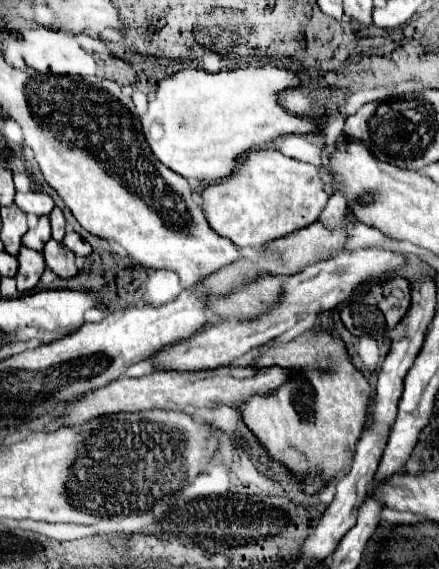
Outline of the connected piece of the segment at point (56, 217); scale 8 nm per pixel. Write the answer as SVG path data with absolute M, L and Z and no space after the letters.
M54 208L50 212L50 224L52 224L52 238L62 242L64 240L64 224L66 224L66 220L64 220L64 214L60 212L60 208Z

